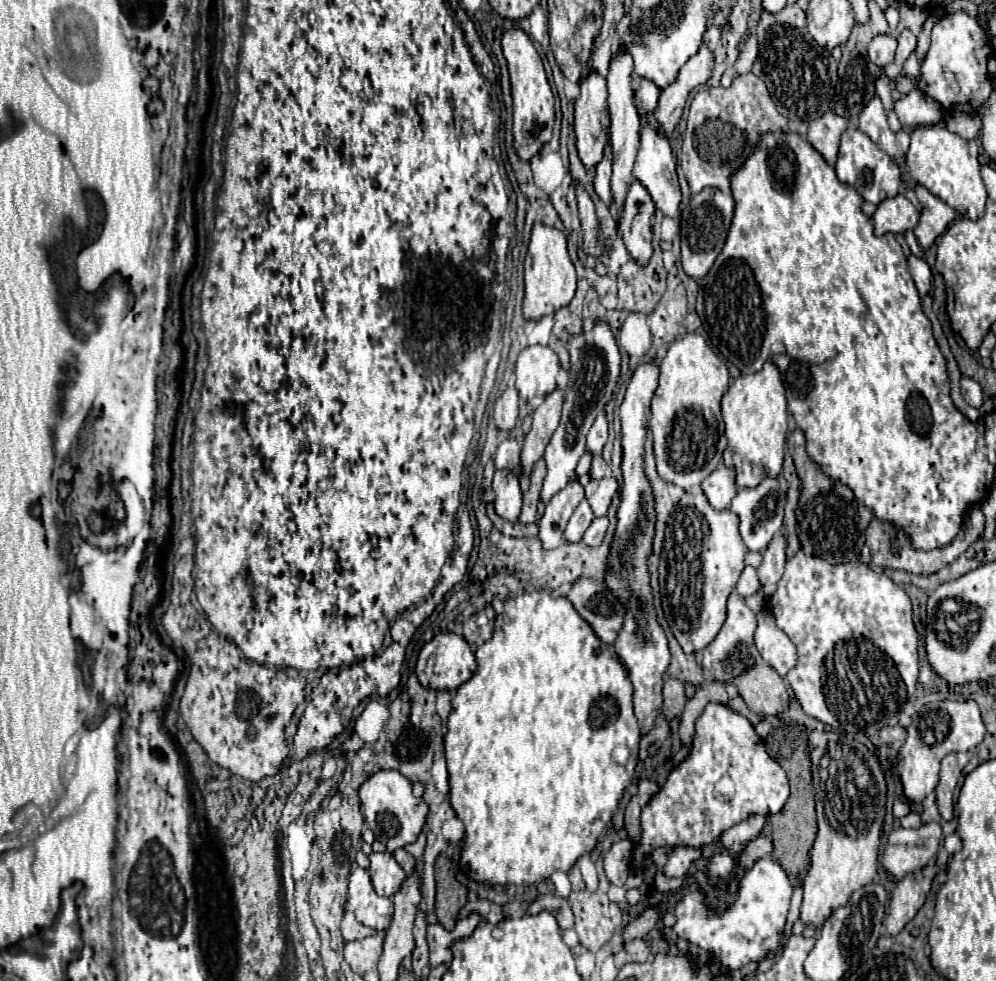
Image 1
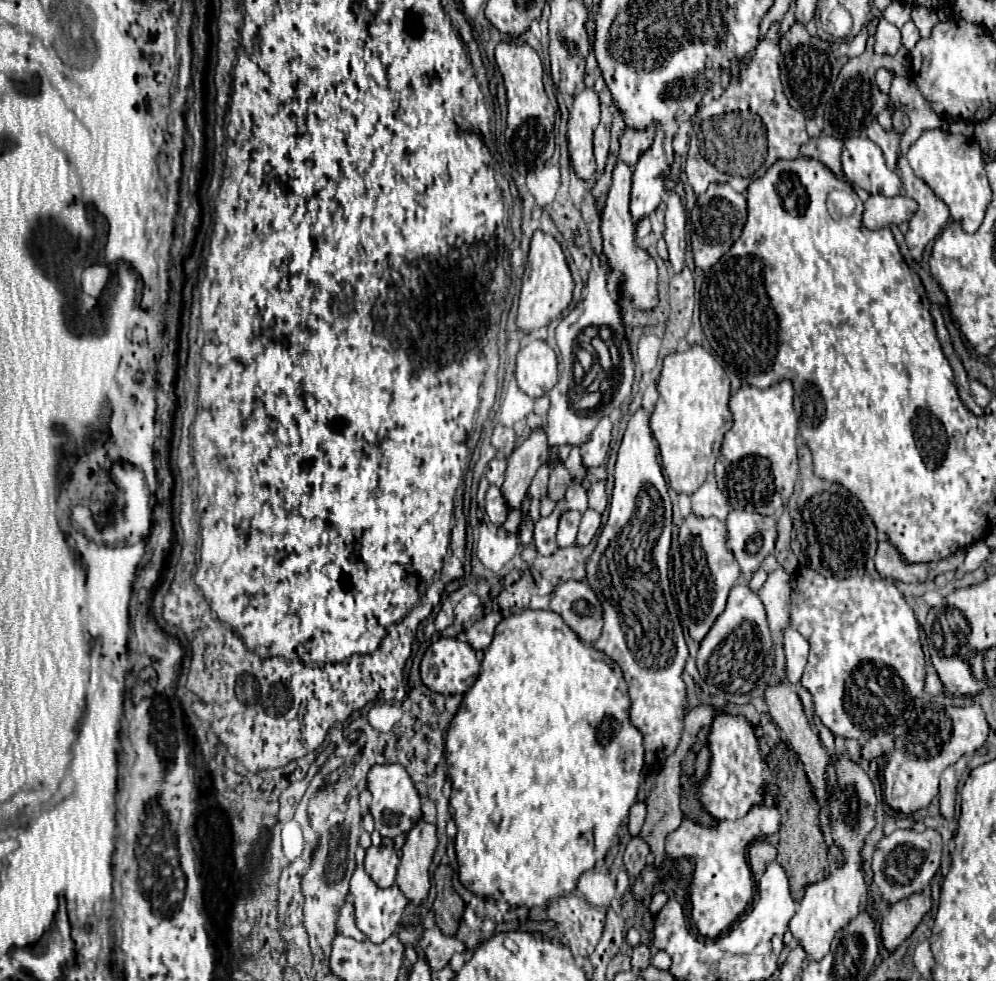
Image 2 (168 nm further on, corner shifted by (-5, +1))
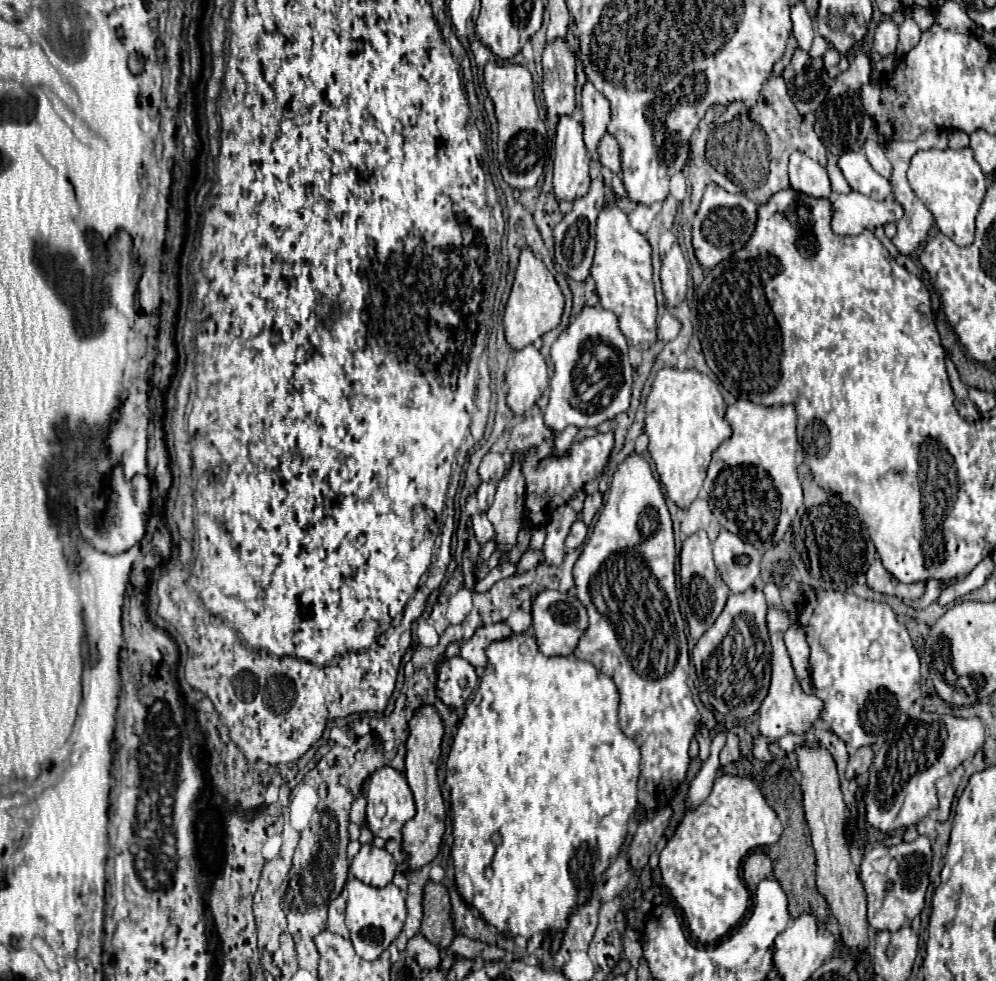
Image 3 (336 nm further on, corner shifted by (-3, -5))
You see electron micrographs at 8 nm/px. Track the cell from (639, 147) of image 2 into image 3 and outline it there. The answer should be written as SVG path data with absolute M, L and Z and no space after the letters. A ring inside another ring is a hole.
M604 134L598 148L596 148L596 158L602 162L606 168L612 172L620 174L620 146L616 144L616 138L610 134Z

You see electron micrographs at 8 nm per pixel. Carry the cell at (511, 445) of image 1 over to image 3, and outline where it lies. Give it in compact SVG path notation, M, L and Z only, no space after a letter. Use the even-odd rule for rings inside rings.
M492 482L492 484L480 484L480 488L478 488L478 508L480 508L480 512L486 512L488 508L490 508L490 504L492 504L492 500L494 500L494 492L496 492L496 484Z

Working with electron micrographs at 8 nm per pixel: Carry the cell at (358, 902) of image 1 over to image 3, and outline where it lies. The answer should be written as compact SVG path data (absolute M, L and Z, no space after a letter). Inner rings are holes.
M350 878L346 882L346 892L348 892L346 926L350 930L350 940L354 944L354 950L364 960L376 960L398 938L404 926L406 920L404 894L394 884L388 884L384 888L374 888L356 878Z

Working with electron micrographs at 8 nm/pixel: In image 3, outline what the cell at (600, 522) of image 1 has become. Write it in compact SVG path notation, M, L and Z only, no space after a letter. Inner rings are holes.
M576 520L576 522L572 524L572 528L570 528L568 538L566 538L566 548L570 550L570 548L582 546L584 540L586 540L586 534L588 534L588 526L586 526L582 520Z

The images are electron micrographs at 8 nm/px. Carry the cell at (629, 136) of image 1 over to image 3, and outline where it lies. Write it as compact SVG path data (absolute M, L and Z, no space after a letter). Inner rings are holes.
M612 206L604 208L596 226L596 254L590 268L594 290L600 306L618 316L620 332L626 336L628 346L648 350L656 338L656 298L652 284L652 248L648 240L630 226L624 210Z

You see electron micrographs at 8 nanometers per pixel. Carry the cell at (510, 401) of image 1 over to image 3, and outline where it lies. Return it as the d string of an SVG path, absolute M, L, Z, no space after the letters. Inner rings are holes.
M488 452L478 468L478 476L482 482L494 482L498 484L502 480L506 472L506 464L504 464L504 458L500 454L494 454L494 452Z

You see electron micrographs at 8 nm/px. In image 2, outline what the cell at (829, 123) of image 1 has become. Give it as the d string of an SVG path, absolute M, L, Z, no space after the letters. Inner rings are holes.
M820 134L820 136L812 136L808 144L802 146L800 150L802 156L808 158L818 158L822 164L826 164L830 170L834 170L834 174L838 174L838 178L842 178L842 164L840 164L840 154L842 154L842 140L830 134Z

